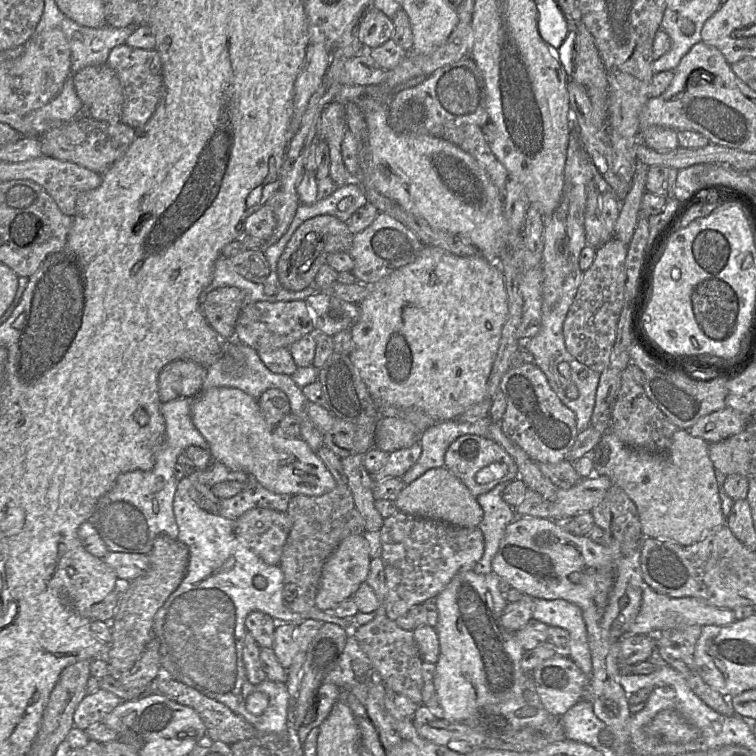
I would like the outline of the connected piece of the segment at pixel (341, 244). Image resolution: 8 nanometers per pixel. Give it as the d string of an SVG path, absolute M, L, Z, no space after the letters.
M321 215L305 221L295 231L278 261L278 278L283 288L300 291L310 285L315 285L315 277L320 267L327 263L331 253L349 251L354 234L345 221L336 216Z

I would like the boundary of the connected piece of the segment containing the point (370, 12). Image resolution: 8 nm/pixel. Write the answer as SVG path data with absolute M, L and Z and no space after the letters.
M374 7L369 8L360 19L359 39L370 49L392 39L393 32L392 20Z

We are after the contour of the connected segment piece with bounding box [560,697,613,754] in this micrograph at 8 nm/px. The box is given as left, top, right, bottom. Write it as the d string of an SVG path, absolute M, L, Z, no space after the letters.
M591 697L589 699L581 699L565 714L560 716L560 719L567 739L587 744L604 754L613 753L613 750L610 746L604 745L600 741L601 732L606 730L609 733L610 728L605 724L605 722L595 716Z

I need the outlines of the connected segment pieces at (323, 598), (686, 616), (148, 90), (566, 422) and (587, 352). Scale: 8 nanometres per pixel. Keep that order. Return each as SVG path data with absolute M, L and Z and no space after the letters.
M351 535L341 541L323 565L315 606L321 611L331 610L353 596L359 586L366 581L370 562L369 545L364 535Z
M644 583L642 586L642 599L638 614L621 638L657 633L663 630L691 625L699 625L700 627L707 625L727 626L736 620L733 610L708 605L691 597L671 598L654 591Z
M125 43L112 49L106 64L116 73L122 86L121 122L134 129L142 127L155 112L162 96L162 63L158 52L155 49L134 48Z
M535 363L510 367L501 381L507 409L501 420L505 434L536 463L559 463L566 459L579 433L575 413L565 406Z
M611 238L596 248L591 266L582 274L574 300L564 321L565 345L580 363L602 373L615 342L618 319L624 304L625 261L628 244Z

